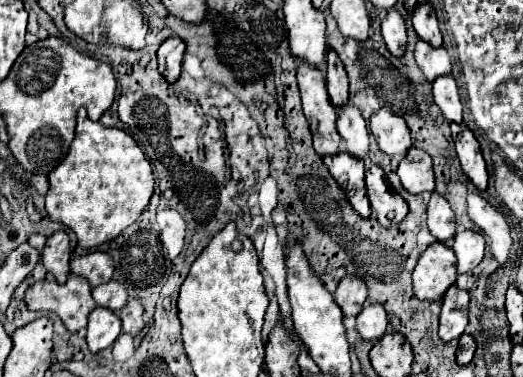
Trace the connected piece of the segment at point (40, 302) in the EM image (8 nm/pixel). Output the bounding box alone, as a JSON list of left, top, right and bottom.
[25,275,95,333]

